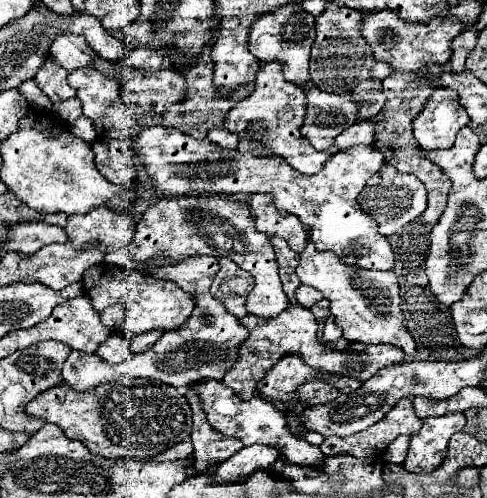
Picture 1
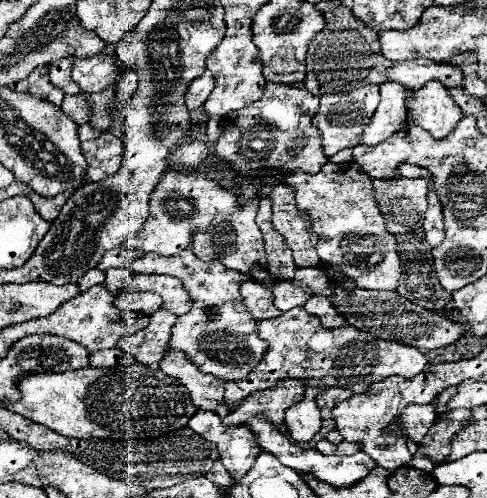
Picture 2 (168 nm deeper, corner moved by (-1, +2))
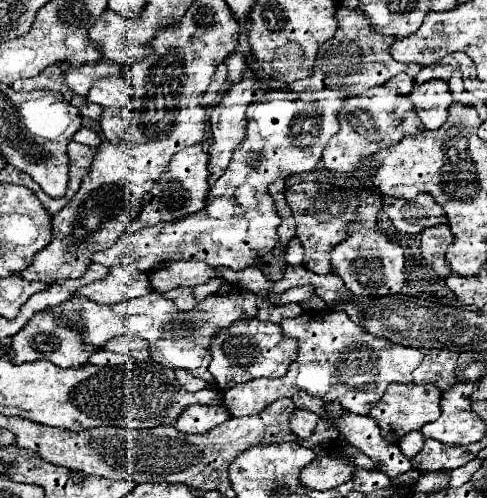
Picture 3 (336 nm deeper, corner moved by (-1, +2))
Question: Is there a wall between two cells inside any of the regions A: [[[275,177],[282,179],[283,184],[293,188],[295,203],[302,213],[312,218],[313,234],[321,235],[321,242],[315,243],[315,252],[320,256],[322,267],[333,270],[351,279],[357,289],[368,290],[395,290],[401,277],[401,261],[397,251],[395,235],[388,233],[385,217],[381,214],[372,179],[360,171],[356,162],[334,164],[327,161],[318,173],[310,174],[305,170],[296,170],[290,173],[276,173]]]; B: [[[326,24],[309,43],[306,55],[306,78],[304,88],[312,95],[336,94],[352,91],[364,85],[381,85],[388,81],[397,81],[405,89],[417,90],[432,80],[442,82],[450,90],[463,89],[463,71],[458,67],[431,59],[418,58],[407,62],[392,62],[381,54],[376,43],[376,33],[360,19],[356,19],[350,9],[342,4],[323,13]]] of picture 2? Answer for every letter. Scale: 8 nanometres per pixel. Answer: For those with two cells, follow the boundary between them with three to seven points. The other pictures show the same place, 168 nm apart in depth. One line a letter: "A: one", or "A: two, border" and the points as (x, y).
A: one
B: one

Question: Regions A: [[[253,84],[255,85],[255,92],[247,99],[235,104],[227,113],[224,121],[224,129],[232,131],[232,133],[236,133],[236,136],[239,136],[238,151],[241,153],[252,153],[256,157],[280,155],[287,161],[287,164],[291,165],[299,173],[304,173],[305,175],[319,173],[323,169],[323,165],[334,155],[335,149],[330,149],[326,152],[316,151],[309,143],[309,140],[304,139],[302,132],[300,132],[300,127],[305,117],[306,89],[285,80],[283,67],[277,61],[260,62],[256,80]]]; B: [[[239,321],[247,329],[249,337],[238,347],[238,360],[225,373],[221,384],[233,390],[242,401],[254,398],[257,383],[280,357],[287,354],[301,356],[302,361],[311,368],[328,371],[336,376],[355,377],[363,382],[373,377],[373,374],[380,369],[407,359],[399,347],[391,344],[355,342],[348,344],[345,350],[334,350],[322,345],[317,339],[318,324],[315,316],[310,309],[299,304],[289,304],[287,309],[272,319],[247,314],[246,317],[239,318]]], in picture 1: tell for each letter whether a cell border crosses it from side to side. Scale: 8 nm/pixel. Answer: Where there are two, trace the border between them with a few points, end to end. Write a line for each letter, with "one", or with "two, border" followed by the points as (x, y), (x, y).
A: one
B: one

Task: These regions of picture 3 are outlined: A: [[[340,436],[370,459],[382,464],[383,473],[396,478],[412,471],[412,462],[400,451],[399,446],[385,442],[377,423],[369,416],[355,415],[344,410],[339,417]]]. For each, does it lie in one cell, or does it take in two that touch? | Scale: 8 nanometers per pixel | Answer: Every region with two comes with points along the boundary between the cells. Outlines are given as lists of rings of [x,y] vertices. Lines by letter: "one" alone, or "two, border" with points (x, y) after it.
A: one

